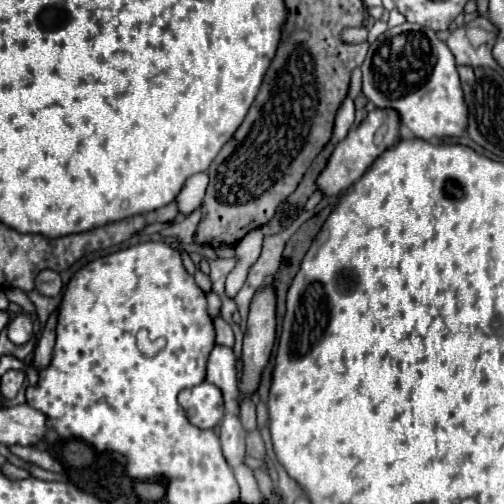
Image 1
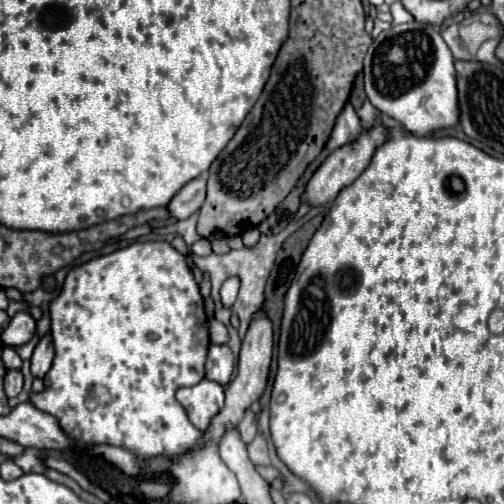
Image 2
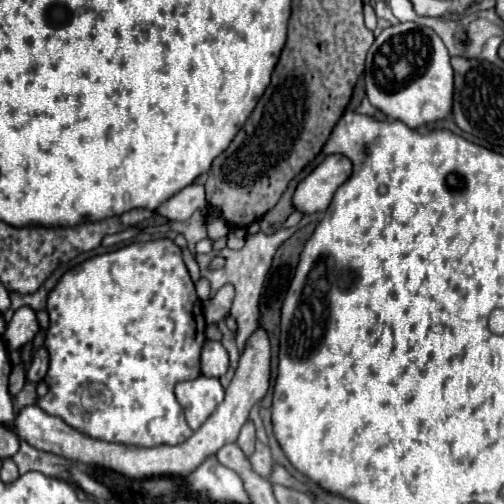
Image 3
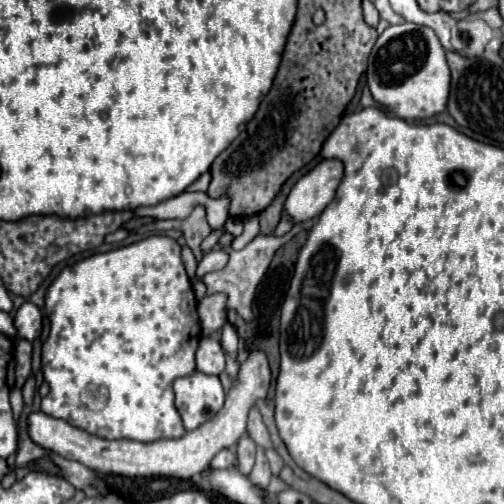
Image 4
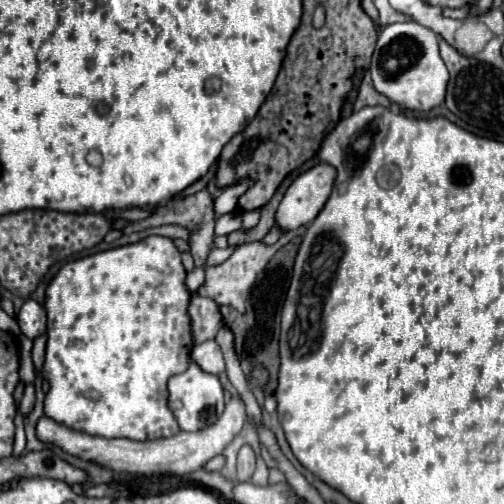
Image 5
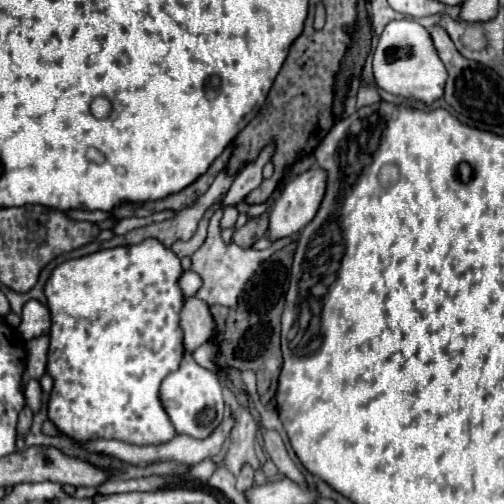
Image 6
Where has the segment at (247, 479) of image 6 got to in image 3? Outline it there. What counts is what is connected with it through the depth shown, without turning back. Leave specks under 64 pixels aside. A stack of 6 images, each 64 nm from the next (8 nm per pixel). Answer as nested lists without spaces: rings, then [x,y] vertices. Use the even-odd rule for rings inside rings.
[[[248,420],[242,430],[240,430],[240,436],[238,436],[238,446],[244,450],[246,456],[250,456],[254,452],[254,442],[256,442],[256,430],[254,430],[254,424],[252,420]]]

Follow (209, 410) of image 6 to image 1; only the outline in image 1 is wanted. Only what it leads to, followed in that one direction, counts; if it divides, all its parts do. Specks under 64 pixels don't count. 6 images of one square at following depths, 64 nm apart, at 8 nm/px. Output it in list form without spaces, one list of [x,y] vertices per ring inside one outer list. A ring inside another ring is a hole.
[[[206,380],[194,388],[182,390],[178,394],[178,402],[184,408],[190,424],[196,428],[216,428],[222,420],[222,394],[214,384]]]

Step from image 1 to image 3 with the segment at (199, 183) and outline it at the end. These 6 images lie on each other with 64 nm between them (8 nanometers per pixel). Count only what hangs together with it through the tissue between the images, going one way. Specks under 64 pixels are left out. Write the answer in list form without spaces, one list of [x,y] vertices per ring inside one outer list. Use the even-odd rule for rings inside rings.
[[[190,184],[178,194],[174,194],[168,202],[164,202],[158,212],[168,220],[188,220],[196,210],[206,206],[206,193],[203,185]]]

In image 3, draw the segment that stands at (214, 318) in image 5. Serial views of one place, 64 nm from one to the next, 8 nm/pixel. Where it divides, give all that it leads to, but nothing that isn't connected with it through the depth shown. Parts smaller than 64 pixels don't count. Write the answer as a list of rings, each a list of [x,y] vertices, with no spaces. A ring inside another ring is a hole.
[[[224,284],[224,288],[220,288],[212,300],[204,302],[204,318],[208,324],[218,322],[220,318],[228,316],[230,306],[232,306],[232,296],[234,296],[232,284]]]

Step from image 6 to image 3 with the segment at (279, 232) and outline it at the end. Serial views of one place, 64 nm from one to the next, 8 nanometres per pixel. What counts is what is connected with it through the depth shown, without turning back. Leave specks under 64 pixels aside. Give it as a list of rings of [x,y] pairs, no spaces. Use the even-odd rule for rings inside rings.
[[[330,154],[318,164],[294,192],[294,208],[304,214],[326,210],[334,192],[352,176],[352,162],[346,156]]]

